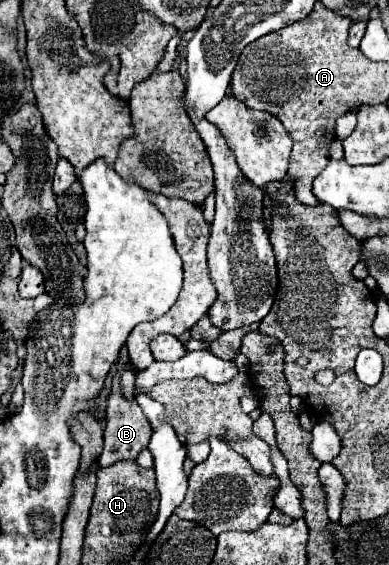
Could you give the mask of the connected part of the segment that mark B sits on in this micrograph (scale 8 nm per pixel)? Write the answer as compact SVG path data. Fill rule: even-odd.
M114 376L112 392L108 396L108 408L106 408L106 426L104 426L104 450L98 458L98 466L106 468L112 466L118 460L136 460L136 456L148 446L152 432L146 416L142 414L140 406L130 400L122 400L122 394L118 392L118 376Z

